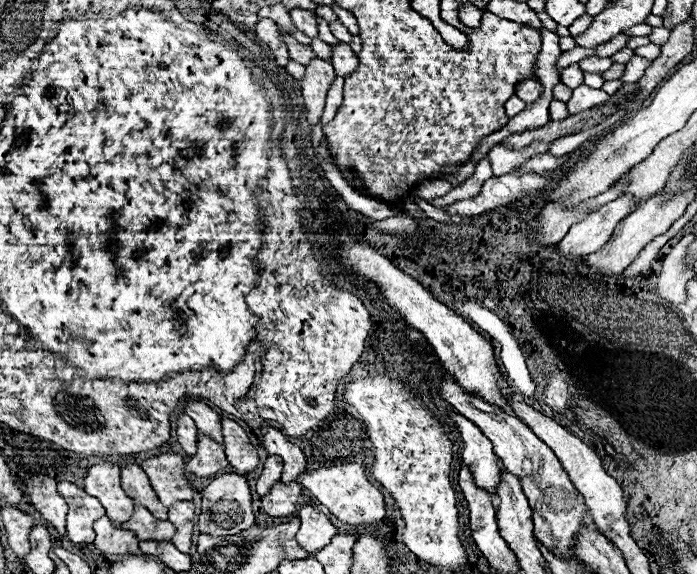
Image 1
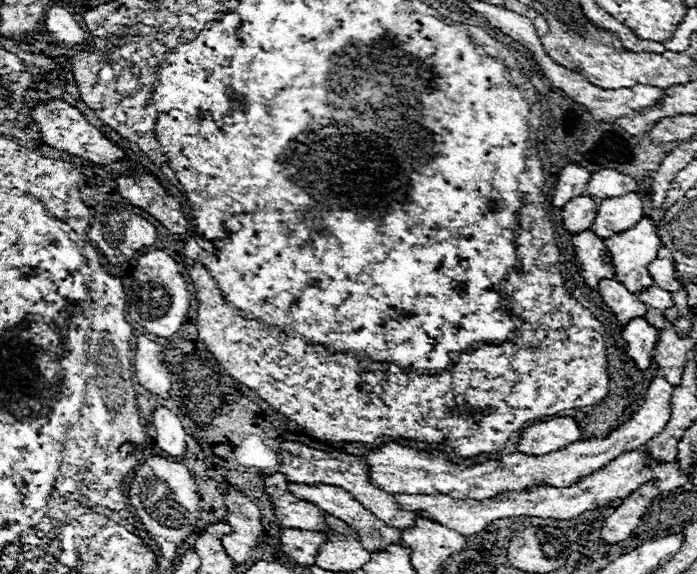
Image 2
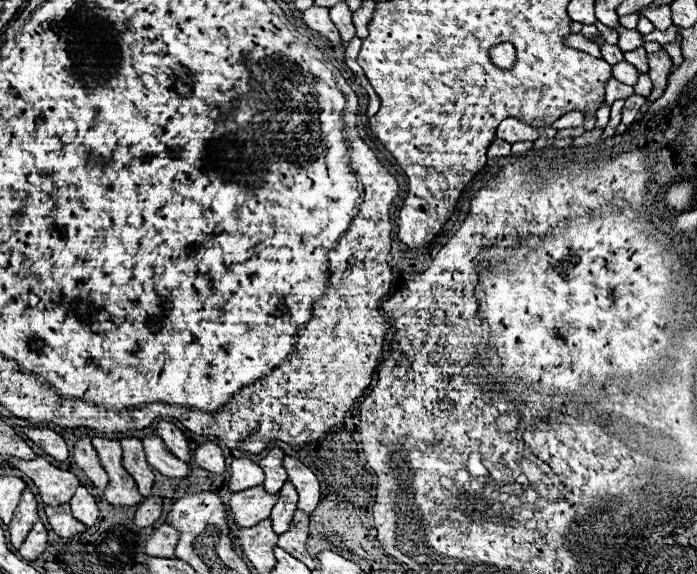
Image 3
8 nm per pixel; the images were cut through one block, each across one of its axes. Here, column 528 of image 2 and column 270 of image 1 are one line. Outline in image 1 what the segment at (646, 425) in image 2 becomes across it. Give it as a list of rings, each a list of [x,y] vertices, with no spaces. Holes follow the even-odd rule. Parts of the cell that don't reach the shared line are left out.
[[[268,456],[264,470],[256,482],[256,492],[260,496],[264,496],[272,488],[272,484],[276,484],[280,480],[280,474],[282,474],[282,458],[280,456]]]

